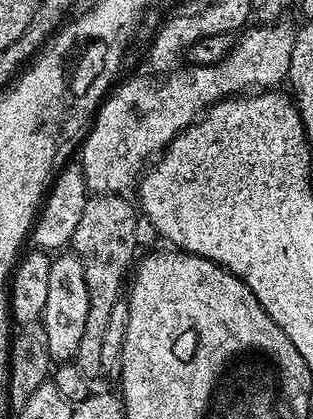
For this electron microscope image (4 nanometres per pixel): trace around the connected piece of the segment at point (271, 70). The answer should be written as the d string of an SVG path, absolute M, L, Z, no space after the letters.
M260 22L255 25L257 28L249 27L241 31L231 50L215 61L217 64L208 64L205 68L200 64L194 65L193 68L181 66L157 79L160 80L157 84L144 76L136 76L125 84L117 83L111 95L100 105L92 127L88 129L84 143L78 149L78 163L84 172L84 181L89 193L124 194L127 193L127 188L135 189L146 168L144 160L151 161L153 157L163 152L178 133L195 124L201 113L211 108L213 104L237 94L248 94L253 90L272 90L283 85L288 78L290 54L296 33L293 25L282 23Z

